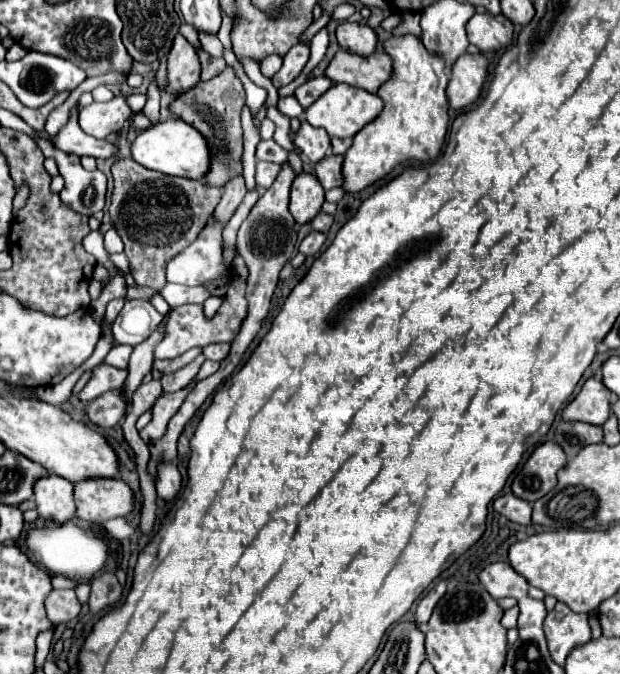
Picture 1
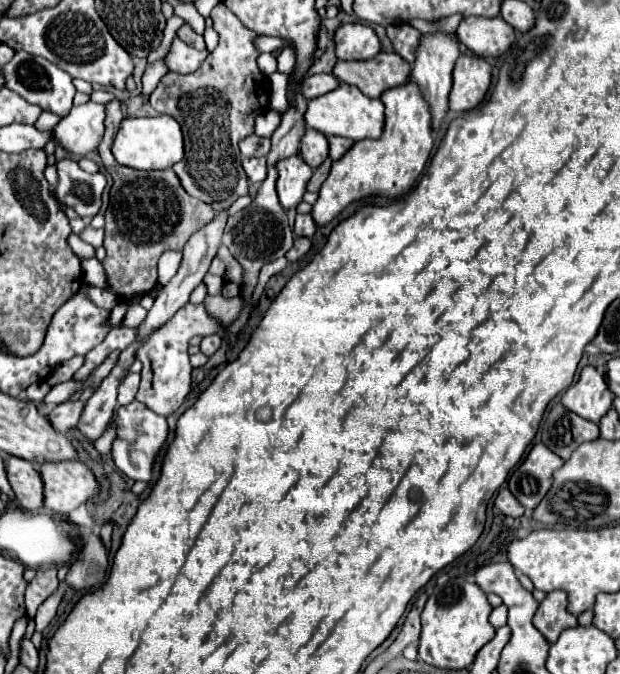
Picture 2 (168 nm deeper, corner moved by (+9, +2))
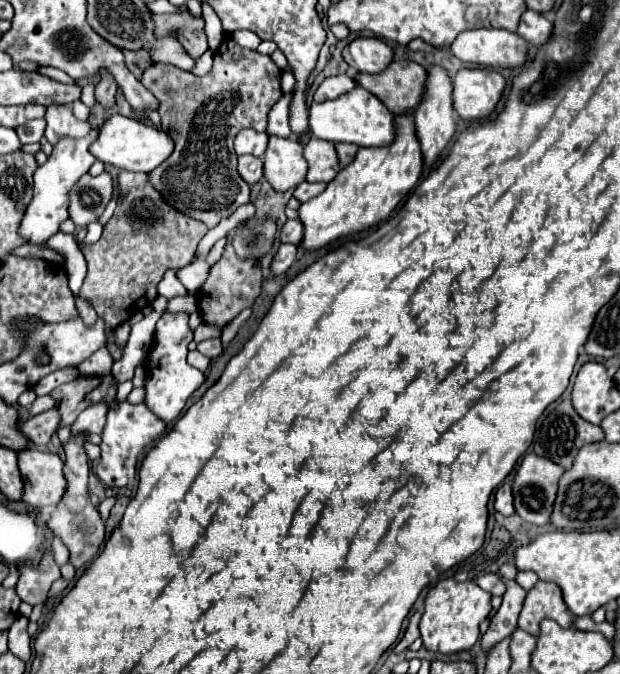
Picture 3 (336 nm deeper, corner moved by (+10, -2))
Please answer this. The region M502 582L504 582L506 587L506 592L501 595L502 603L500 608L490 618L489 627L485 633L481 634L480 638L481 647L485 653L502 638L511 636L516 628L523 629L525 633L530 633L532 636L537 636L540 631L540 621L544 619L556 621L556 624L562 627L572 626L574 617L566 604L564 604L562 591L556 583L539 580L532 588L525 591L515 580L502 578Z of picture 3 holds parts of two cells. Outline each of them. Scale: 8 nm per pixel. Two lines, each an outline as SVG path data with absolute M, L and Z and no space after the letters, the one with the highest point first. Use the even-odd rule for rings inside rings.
M502 578L506 592L502 597L500 608L490 618L490 624L485 633L481 634L481 647L487 653L491 646L502 638L511 636L517 628L520 610L522 610L527 591L518 582Z
M539 580L527 591L519 613L517 628L537 636L540 631L540 621L551 619L562 627L571 627L573 618L564 604L560 587L551 581Z

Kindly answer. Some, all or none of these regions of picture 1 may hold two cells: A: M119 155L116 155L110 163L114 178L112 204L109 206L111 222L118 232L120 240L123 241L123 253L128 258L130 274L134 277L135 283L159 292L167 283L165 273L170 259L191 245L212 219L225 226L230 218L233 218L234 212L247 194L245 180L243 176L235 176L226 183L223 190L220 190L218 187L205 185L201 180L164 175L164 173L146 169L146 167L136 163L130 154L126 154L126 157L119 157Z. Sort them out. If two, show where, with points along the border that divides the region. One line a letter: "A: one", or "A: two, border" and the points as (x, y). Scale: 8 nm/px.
A: two, border (222, 190), (217, 204), (212, 218)

